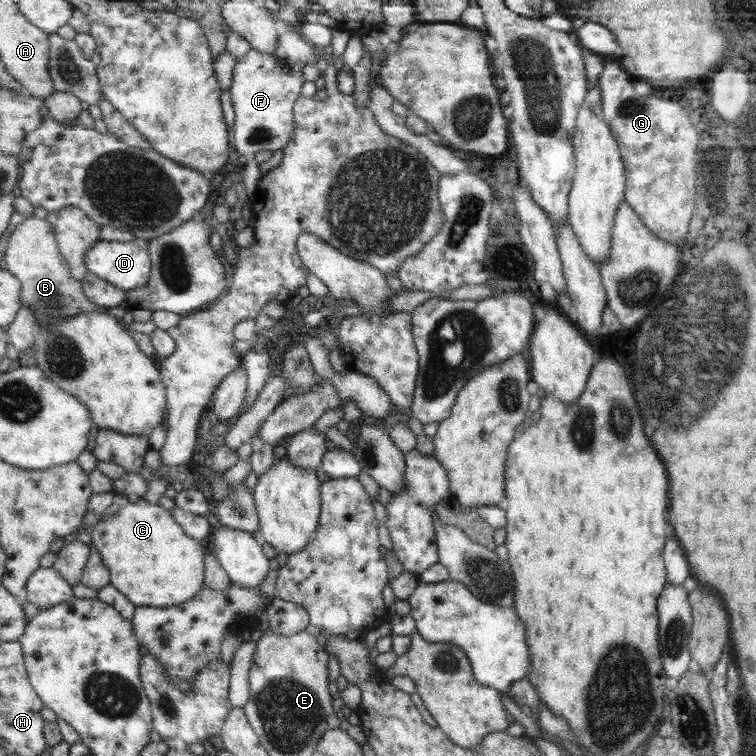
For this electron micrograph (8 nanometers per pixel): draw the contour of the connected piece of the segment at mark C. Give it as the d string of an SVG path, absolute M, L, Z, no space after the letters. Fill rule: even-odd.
M139 499L120 508L114 515L97 522L87 534L86 539L102 556L110 570L111 585L116 586L136 606L170 607L183 604L200 592L206 582L206 554L209 544L198 541L185 532L184 526L177 522L172 511L163 506L149 504Z

